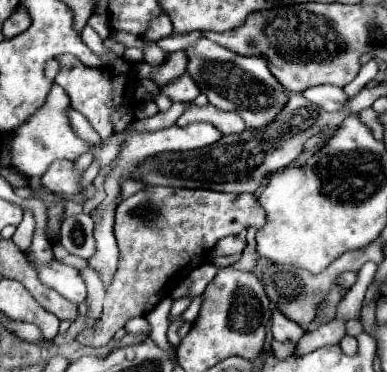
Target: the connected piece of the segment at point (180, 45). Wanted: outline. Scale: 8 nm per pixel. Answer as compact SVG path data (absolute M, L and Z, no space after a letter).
M194 31L185 35L169 36L163 38L157 41L156 44L165 52L171 53L179 50L186 50L201 37L201 32Z

